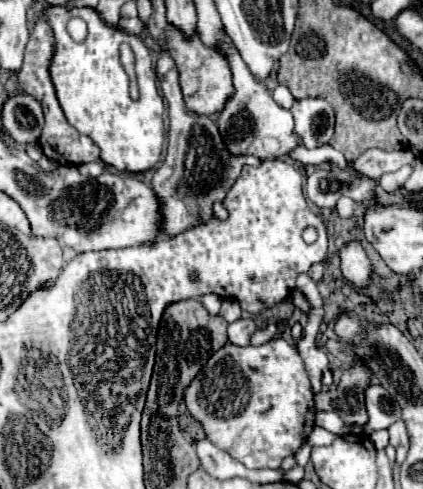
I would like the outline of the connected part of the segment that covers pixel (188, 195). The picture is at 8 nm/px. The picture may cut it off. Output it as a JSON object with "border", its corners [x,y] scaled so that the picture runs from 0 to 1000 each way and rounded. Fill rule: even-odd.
{"border":[[[378,108],[369,153],[378,162],[378,178],[388,202],[397,207],[397,313],[383,342],[369,350],[359,378],[374,403],[383,403],[383,436],[388,436],[388,481],[411,485],[449,464],[478,460],[501,440],[501,415],[525,411],[553,370],[567,362],[567,350],[582,333],[615,333],[610,321],[553,321],[534,313],[525,297],[525,280],[501,243],[482,235],[449,231],[435,219],[430,186],[421,174],[421,141],[411,125]]]}

